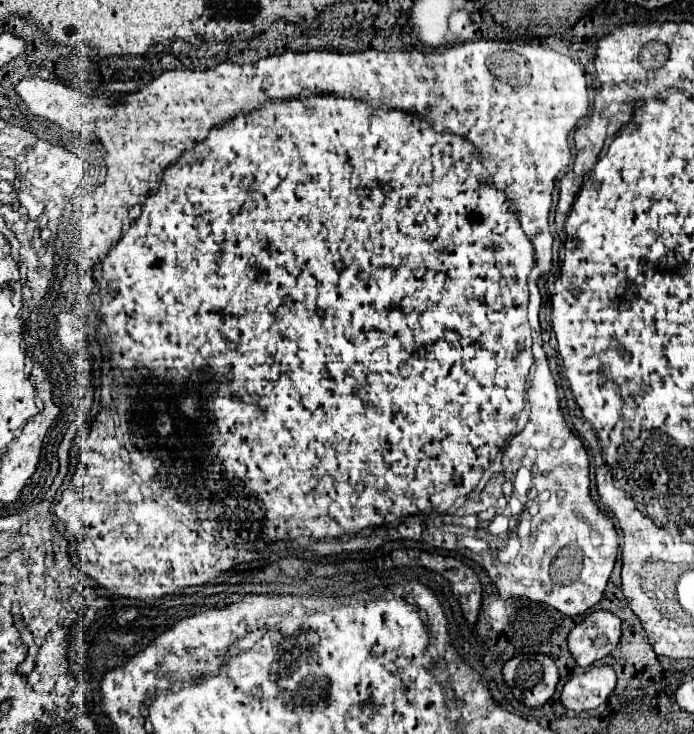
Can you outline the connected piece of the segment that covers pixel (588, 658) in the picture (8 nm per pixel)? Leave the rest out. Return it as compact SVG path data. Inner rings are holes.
M608 610L592 612L582 624L570 630L568 650L578 666L588 668L590 664L604 658L618 646L620 634L622 634L622 620L616 614ZM598 636L606 636L606 644L594 644Z

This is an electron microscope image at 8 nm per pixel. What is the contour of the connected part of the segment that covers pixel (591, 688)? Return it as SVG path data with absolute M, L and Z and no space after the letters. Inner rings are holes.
M594 666L584 674L568 680L562 688L560 702L574 710L594 710L604 704L616 686L616 674L610 666Z

